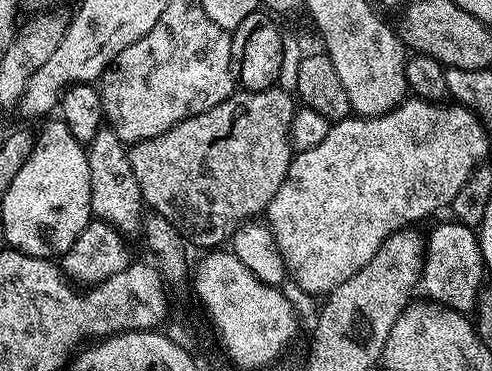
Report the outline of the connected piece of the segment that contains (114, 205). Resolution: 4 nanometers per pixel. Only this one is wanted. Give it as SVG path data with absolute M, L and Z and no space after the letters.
M102 127L86 145L88 166L90 167L90 203L95 220L105 221L125 235L139 230L146 206L138 179L134 179L134 167L130 167L129 146L114 130Z

